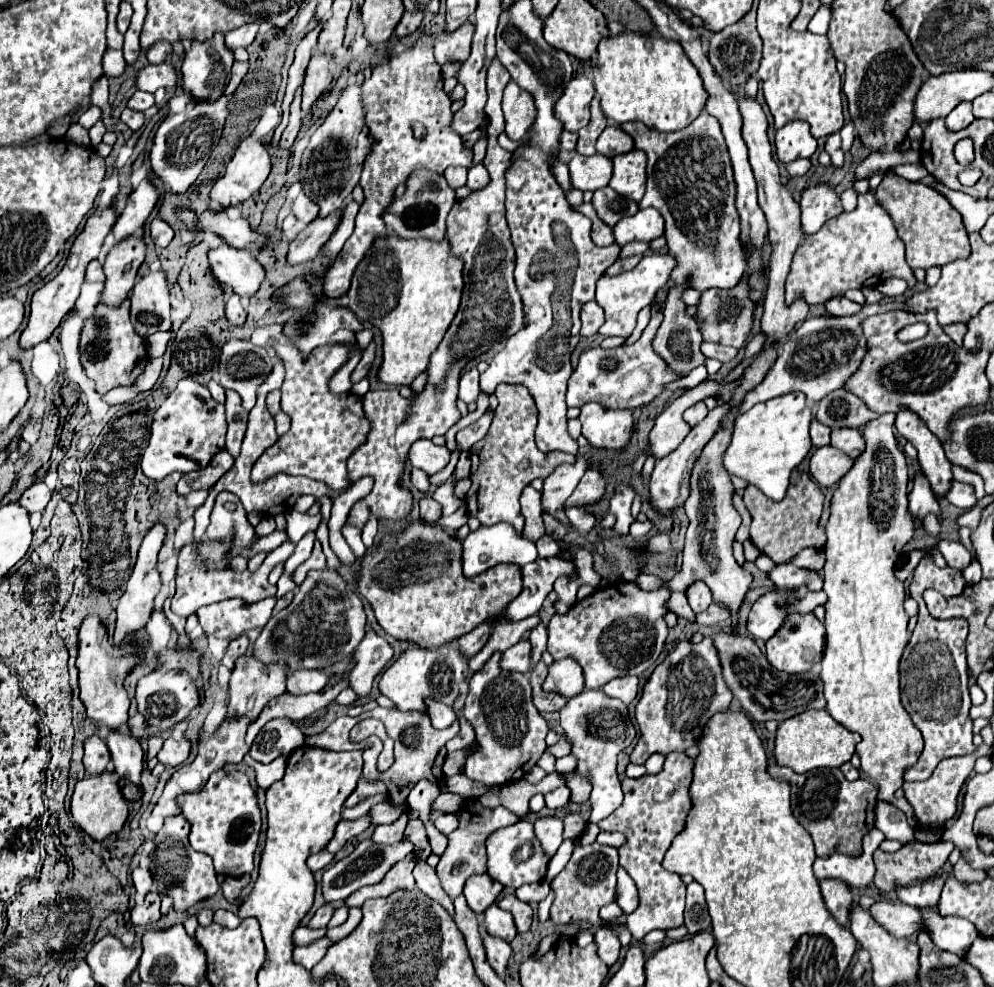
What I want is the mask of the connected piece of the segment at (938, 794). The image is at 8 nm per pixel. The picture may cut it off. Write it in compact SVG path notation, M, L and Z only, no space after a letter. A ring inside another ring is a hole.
M970 753L964 757L950 757L946 761L940 761L938 767L934 769L934 773L920 783L904 783L904 795L908 799L908 803L914 807L916 819L920 821L920 825L924 827L932 827L932 829L940 829L946 825L946 821L950 821L956 813L956 797L964 785L964 781L968 779L968 775L974 771L974 763L978 759L978 753Z

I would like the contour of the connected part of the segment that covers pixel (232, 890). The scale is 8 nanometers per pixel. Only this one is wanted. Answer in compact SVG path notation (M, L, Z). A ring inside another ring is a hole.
M245 874L240 878L233 878L226 876L223 884L221 885L223 896L229 901L234 902L238 899L241 890L249 884L250 875Z

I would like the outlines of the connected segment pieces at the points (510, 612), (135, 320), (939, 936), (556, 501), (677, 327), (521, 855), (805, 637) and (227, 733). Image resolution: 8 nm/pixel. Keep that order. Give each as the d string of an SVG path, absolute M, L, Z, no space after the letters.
M556 557L536 559L534 563L524 565L522 573L524 573L524 589L514 601L510 601L510 605L502 613L502 619L506 621L522 621L530 615L536 615L546 595L552 591L556 577L574 573L574 565L570 565L568 559L556 559Z
M166 271L144 275L132 291L130 321L138 335L148 337L156 331L170 331L170 291Z
M922 909L922 917L926 917L926 929L936 947L950 951L958 957L964 957L978 931L974 925L962 917L938 917L938 909Z
M576 459L574 465L560 465L550 477L544 479L544 489L542 489L544 513L566 523L564 503L574 493L584 471L586 471L586 461Z
M684 281L684 283L678 283L670 289L668 301L664 307L664 321L654 337L654 349L660 353L660 357L664 357L664 361L670 365L670 369L674 369L676 373L682 373L682 375L688 375L694 367L698 367L706 361L706 357L700 351L700 345L702 345L700 327L698 327L696 319L686 313L686 303L682 301L682 293L688 287L690 287L688 281Z
M526 819L518 821L516 825L496 829L486 839L486 849L488 849L488 875L494 877L494 881L500 881L504 887L518 889L524 883L542 881L546 877L550 855L544 853L540 841L534 835L532 823Z
M812 613L808 615L790 615L786 625L772 637L766 641L766 659L770 661L770 665L774 665L776 669L784 671L784 673L806 673L810 671L816 663L822 661L824 655L824 623L820 623Z
M230 717L226 721L222 721L222 725L214 731L214 733L200 733L200 741L198 741L198 757L190 763L190 765L184 765L180 767L172 777L170 781L166 783L166 789L160 797L160 801L156 803L154 807L154 815L160 815L160 817L170 817L170 815L178 815L182 813L182 809L178 807L176 803L176 797L178 795L184 795L184 793L196 793L198 789L202 789L210 777L210 773L222 769L224 765L228 763L242 763L244 755L248 753L248 745L246 745L246 731L248 731L248 725L252 721L248 717Z

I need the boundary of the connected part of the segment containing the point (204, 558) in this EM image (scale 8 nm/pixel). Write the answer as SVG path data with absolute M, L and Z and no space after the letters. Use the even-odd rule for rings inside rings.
M232 535L222 539L222 541L204 539L196 545L188 543L179 551L175 581L176 592L172 597L172 611L176 615L190 617L200 607L222 601L222 599L230 599L230 597L242 597L246 603L256 603L256 601L262 601L266 597L276 595L277 588L268 583L268 575L282 559L288 559L288 549L294 549L294 545L286 543L286 545L278 547L276 551L268 553L266 561L263 561L254 573L250 573L250 571L244 571L244 573L232 571L230 561L228 561L230 545L232 545Z

